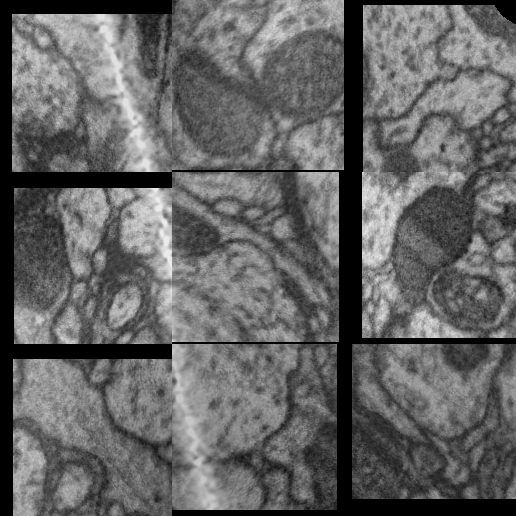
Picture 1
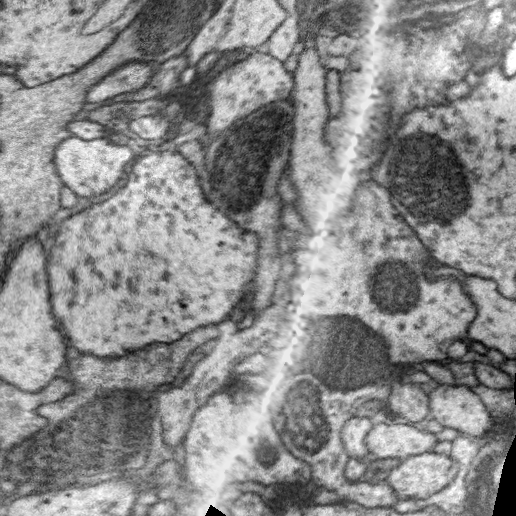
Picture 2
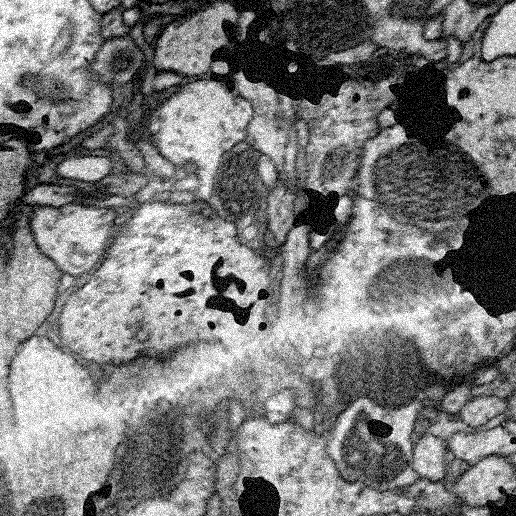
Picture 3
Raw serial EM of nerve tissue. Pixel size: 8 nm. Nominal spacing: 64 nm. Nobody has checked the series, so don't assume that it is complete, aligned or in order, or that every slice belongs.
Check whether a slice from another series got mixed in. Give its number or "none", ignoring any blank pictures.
none

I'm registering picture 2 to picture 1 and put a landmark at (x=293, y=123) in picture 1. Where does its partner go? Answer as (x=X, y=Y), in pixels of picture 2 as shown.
(x=382, y=183)

